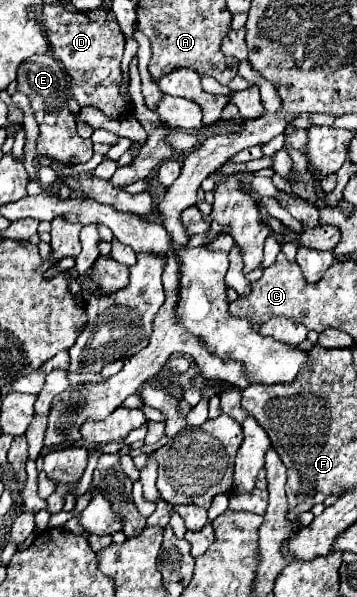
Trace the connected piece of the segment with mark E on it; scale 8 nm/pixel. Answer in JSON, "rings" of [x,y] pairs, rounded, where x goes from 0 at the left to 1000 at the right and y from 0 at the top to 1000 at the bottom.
{"rings":[[[140,89],[101,92],[101,95],[84,95],[78,102],[67,102],[62,109],[50,109],[45,139],[50,139],[50,152],[73,156],[84,162],[101,203],[112,209],[112,229],[101,236],[106,256],[134,260],[174,273],[196,273],[196,276],[252,270],[263,260],[258,236],[218,229],[207,193],[190,186],[190,176],[185,176],[196,152],[190,152],[190,129],[185,129],[179,112]]]}

